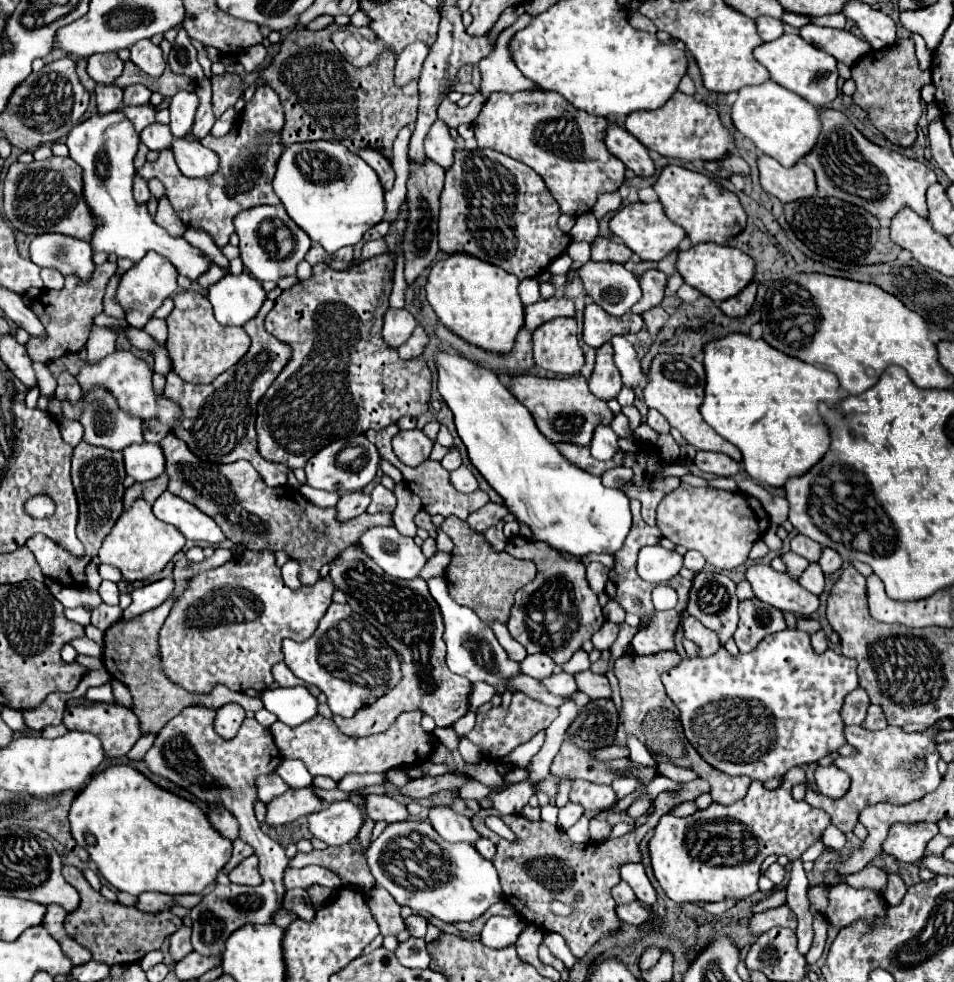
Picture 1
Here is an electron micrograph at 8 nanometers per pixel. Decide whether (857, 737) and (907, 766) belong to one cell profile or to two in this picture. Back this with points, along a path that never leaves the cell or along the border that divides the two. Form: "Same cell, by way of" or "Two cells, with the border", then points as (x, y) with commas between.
Same cell, by way of (881, 751)

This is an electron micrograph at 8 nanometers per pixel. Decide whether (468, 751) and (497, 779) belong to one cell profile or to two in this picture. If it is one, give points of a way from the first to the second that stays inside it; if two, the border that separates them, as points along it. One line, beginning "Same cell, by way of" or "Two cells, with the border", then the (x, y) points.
Two cells, with the border (458, 748), (459, 752), (461, 753), (461, 756), (463, 756), (463, 760), (465, 760), (465, 762), (469, 765), (477, 765), (483, 758)

